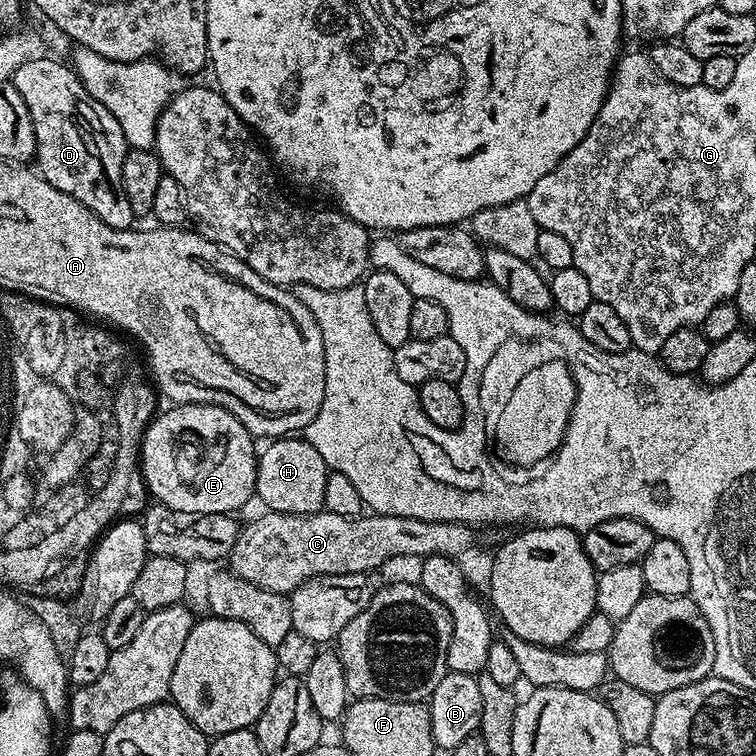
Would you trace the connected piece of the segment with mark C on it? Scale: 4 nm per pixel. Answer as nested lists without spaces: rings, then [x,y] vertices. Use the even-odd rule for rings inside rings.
[[[327,510],[312,512],[308,516],[295,516],[294,514],[286,514],[285,512],[270,512],[264,513],[263,517],[256,522],[248,522],[243,525],[238,534],[238,538],[234,542],[232,551],[228,553],[226,560],[231,571],[236,575],[241,576],[246,582],[254,582],[254,586],[262,586],[262,590],[270,590],[271,592],[282,592],[290,594],[298,586],[302,586],[302,582],[306,582],[315,576],[345,576],[346,574],[372,574],[375,568],[383,566],[387,560],[392,560],[395,556],[416,556],[415,558],[423,558],[426,556],[451,556],[460,558],[463,552],[468,552],[472,548],[472,543],[475,542],[476,536],[471,527],[467,524],[459,524],[458,522],[422,522],[416,518],[398,518],[397,516],[381,516],[379,514],[361,514],[358,516],[343,516],[342,514],[334,514]]]

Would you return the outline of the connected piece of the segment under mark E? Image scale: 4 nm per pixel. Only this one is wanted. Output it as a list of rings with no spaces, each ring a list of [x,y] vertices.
[[[177,404],[162,412],[145,428],[142,441],[142,471],[147,495],[166,505],[174,514],[189,512],[192,518],[237,513],[256,490],[258,447],[252,433],[238,422],[238,418],[234,418],[234,414],[213,404]]]

